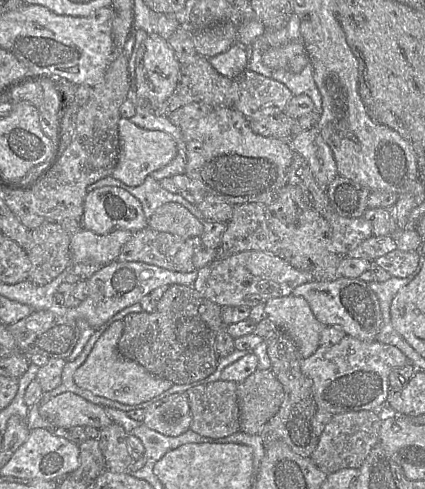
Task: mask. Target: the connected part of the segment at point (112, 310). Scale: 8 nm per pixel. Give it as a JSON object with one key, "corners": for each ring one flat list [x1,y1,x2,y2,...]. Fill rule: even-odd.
{"corners":[[115,260,102,267,94,263,73,265,72,274,78,278,77,282,86,281,88,286,88,295,79,304,81,313,84,321,95,330,124,308,139,303,154,289,170,285,192,286,197,277,196,270,188,273,174,272,141,262]]}

